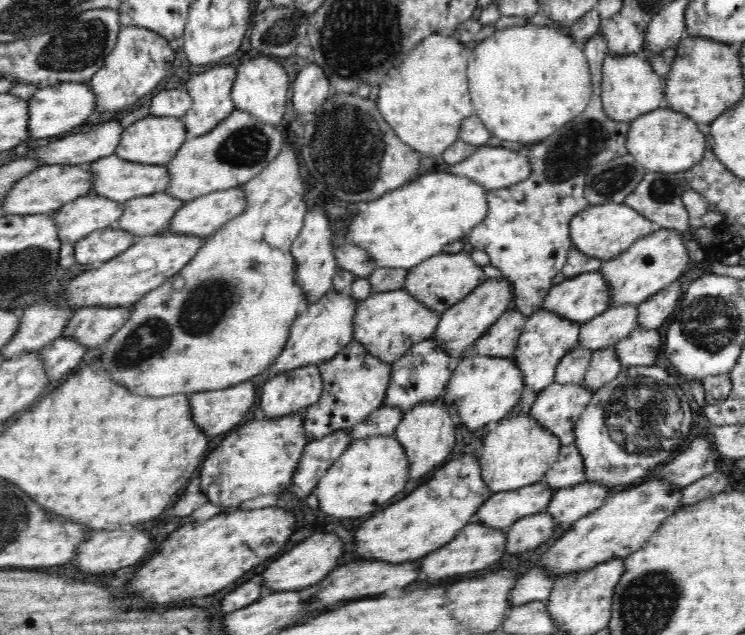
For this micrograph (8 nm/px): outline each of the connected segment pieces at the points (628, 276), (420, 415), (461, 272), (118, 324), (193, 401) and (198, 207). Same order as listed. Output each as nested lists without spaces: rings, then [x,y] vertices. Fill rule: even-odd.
[[[656,227],[648,236],[637,240],[626,249],[626,252],[601,267],[602,276],[609,286],[611,298],[609,306],[618,307],[628,304],[637,306],[681,278],[691,262],[682,241],[687,235],[689,235],[687,232],[674,228]]]
[[[433,402],[418,404],[412,410],[404,412],[400,424],[396,427],[395,437],[400,441],[403,451],[409,460],[409,480],[418,480],[422,476],[434,474],[432,470],[438,469],[448,461],[452,448],[456,444],[458,424],[449,406]]]
[[[466,251],[440,253],[408,269],[403,289],[409,292],[414,300],[419,300],[424,304],[426,308],[443,313],[466,298],[485,278],[484,270],[472,260],[470,253]]]
[[[130,304],[130,306],[116,306],[116,308],[110,308],[109,306],[86,306],[80,307],[75,310],[75,313],[69,318],[66,323],[65,329],[61,332],[61,336],[69,336],[76,342],[84,345],[88,348],[103,347],[107,340],[116,331],[124,326],[124,323],[129,319],[131,310],[136,304]]]
[[[241,382],[234,385],[228,390],[218,390],[218,392],[198,392],[198,394],[192,394],[190,396],[190,408],[192,408],[192,416],[194,416],[194,424],[198,424],[206,436],[214,438],[214,436],[220,436],[233,428],[239,426],[242,419],[246,418],[246,413],[252,407],[254,403],[254,388],[252,388],[252,382]]]
[[[230,188],[184,203],[170,221],[167,232],[186,236],[212,236],[246,208],[246,190]]]

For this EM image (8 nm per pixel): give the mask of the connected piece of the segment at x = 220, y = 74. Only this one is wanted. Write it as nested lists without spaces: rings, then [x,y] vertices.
[[[218,66],[218,68],[208,68],[204,73],[198,73],[186,83],[188,94],[192,97],[192,108],[188,110],[184,120],[184,126],[189,137],[203,136],[221,124],[226,116],[234,112],[234,101],[231,99],[232,85],[236,78],[236,67]]]

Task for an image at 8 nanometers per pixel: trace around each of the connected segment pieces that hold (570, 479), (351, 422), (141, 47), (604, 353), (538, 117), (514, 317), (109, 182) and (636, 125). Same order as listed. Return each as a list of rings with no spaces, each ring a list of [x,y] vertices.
[[[575,442],[560,448],[557,460],[543,477],[552,492],[568,488],[585,480],[584,461]]]
[[[352,339],[334,358],[318,365],[323,380],[320,400],[304,411],[303,429],[309,440],[320,440],[330,432],[352,428],[383,406],[391,377],[391,364],[374,358]]]
[[[121,26],[116,46],[105,58],[102,68],[86,82],[95,96],[94,116],[102,112],[114,113],[116,116],[127,112],[142,96],[152,92],[158,82],[168,74],[170,64],[174,62],[174,50],[168,40],[157,32],[137,26]]]
[[[615,346],[595,350],[592,353],[589,370],[585,374],[584,386],[595,393],[598,388],[602,388],[604,384],[618,376],[620,369],[621,364],[617,359]]]
[[[539,18],[528,20],[522,26],[494,31],[478,43],[471,54],[467,78],[474,112],[484,122],[484,126],[500,140],[535,144],[554,134],[574,116],[582,114],[590,102],[593,93],[592,73],[588,69],[589,61],[586,60],[585,51],[567,31]]]
[[[517,308],[506,309],[506,312],[475,340],[476,352],[482,356],[515,358],[519,336],[525,324],[525,316]]]
[[[116,154],[90,163],[89,171],[94,176],[94,193],[100,197],[120,203],[142,196],[166,192],[166,188],[170,184],[166,165],[132,163],[119,158]]]
[[[658,108],[646,116],[638,116],[630,124],[626,147],[627,153],[648,172],[683,173],[702,160],[706,150],[706,136],[698,130],[694,120],[688,120],[674,110]]]

